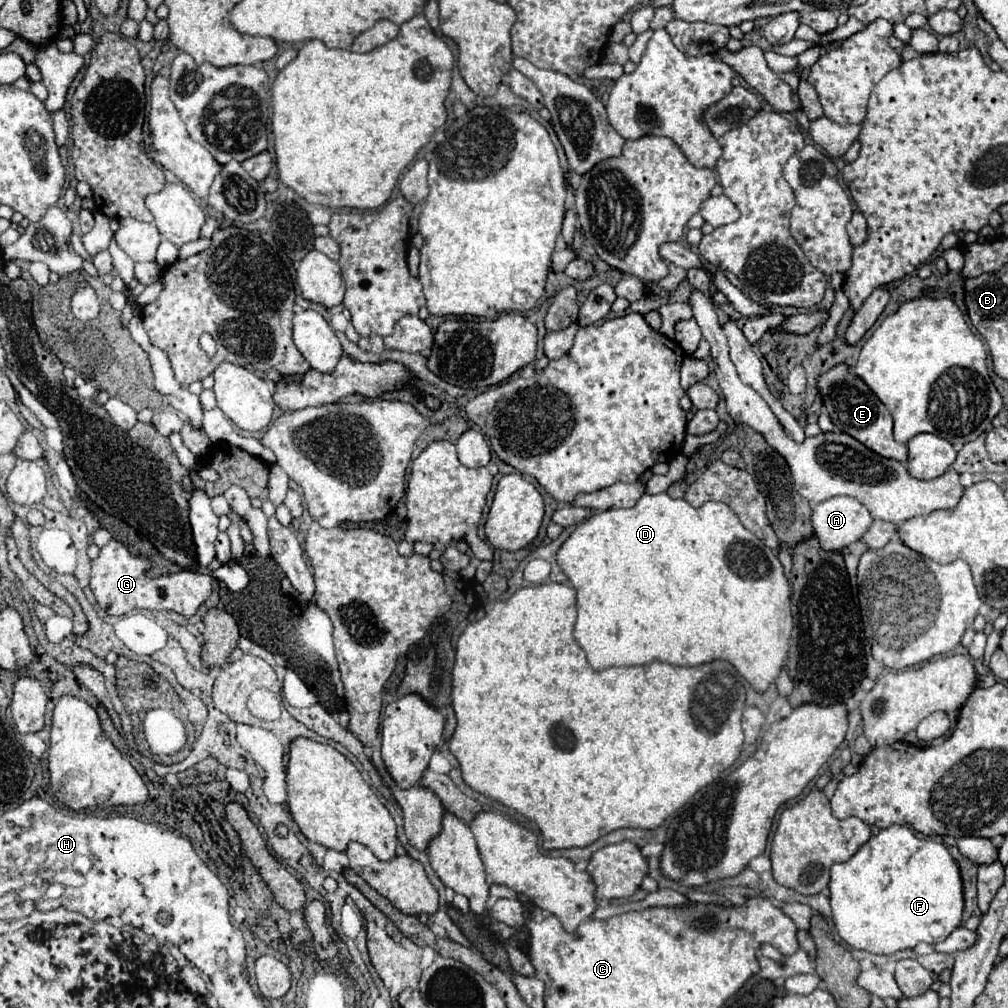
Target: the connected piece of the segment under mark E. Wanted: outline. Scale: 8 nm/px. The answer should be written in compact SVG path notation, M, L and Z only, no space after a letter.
M841 364L841 366L831 368L829 372L825 372L819 378L817 386L821 390L823 404L829 410L833 424L841 432L853 436L855 440L859 440L861 444L865 444L867 448L871 448L875 454L879 454L883 458L907 462L907 458L909 458L907 446L895 442L895 438L893 438L893 418L891 418L889 410L855 374L851 374L851 370L847 366Z

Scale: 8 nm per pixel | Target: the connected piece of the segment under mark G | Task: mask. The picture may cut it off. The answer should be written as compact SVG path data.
M111 540L101 548L99 558L91 562L91 590L97 598L97 604L111 616L123 616L131 610L173 610L187 618L195 616L199 606L211 596L213 578L203 572L177 572L171 576L151 578L147 572L151 562L145 556L135 556L117 540Z

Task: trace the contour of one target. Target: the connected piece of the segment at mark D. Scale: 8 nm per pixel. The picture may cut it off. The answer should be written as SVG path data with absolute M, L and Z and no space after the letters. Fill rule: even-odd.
M665 492L663 494L643 494L641 500L627 510L607 510L597 512L585 522L581 522L575 532L565 540L561 550L557 552L557 562L561 570L567 574L571 584L577 590L577 624L575 624L575 640L583 646L587 654L587 662L595 670L605 670L611 666L641 666L653 660L675 664L675 666L701 666L713 660L727 660L735 666L735 670L751 684L755 692L765 692L771 682L777 680L781 670L787 666L789 656L789 634L793 628L791 622L791 584L783 572L783 566L777 558L777 552L767 548L753 532L749 532L737 518L737 514L723 502L705 502L701 508L693 508L687 500L673 500Z

